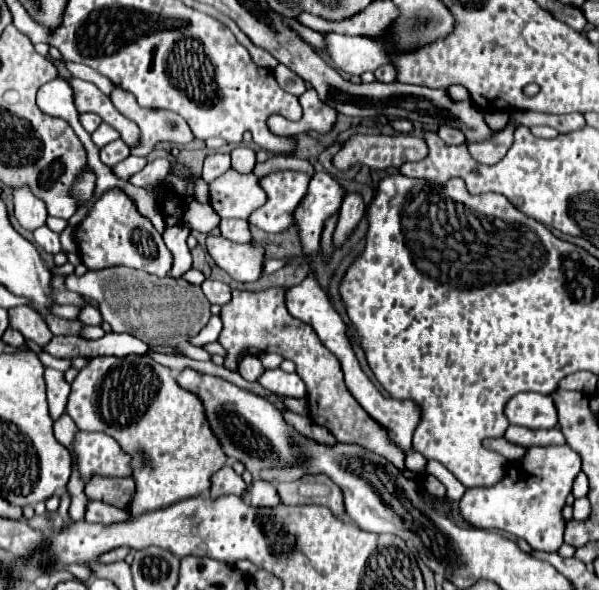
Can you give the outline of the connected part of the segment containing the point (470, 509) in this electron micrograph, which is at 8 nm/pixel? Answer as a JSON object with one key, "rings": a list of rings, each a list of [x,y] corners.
{"rings":[[[531,446],[519,462],[513,462],[505,478],[493,488],[467,490],[459,502],[461,514],[467,522],[479,528],[499,528],[517,538],[527,540],[533,550],[557,552],[563,544],[561,508],[571,492],[573,478],[579,474],[581,458],[575,450],[565,446]]]}

